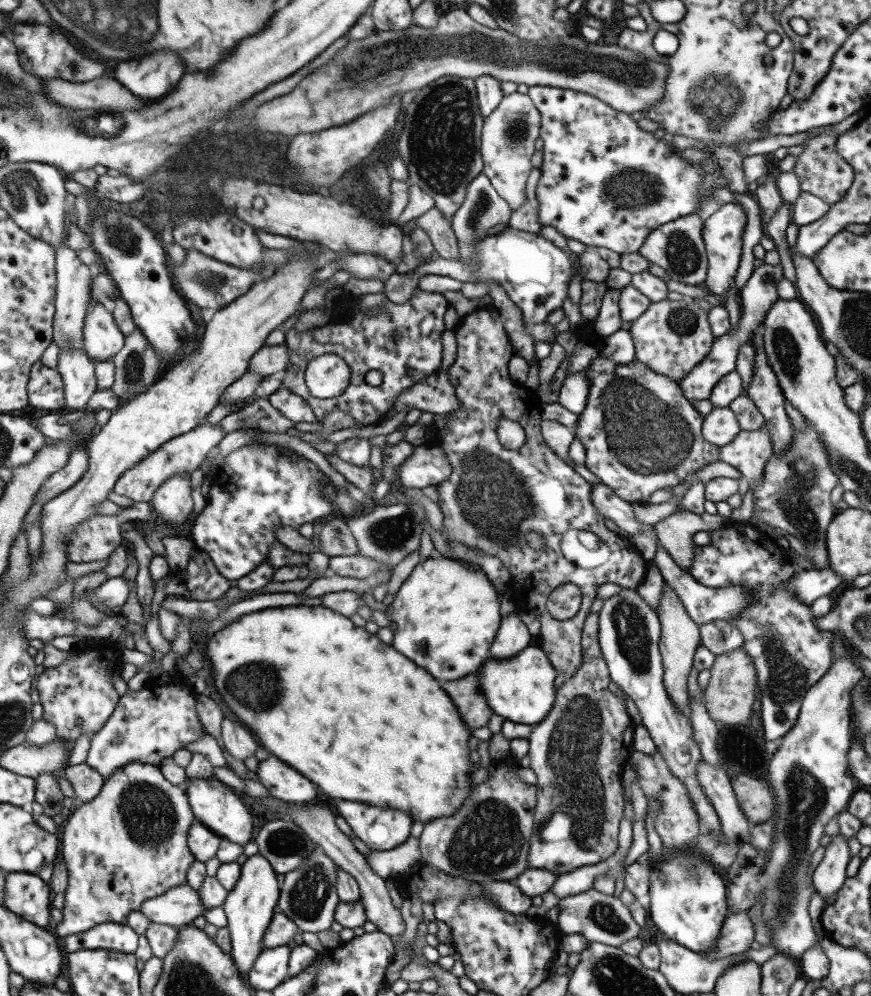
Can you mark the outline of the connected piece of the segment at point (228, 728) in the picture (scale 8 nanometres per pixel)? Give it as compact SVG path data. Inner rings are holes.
M225 717L221 719L220 735L223 749L242 762L245 758L252 756L257 748L253 736L245 728L241 728L237 722Z

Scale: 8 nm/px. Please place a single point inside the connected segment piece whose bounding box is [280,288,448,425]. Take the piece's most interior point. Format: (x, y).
(363, 343)

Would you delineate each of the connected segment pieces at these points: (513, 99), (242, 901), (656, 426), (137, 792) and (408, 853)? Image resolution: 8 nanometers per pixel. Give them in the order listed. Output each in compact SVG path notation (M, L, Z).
M520 92L503 96L499 105L484 118L480 133L480 158L482 173L489 179L495 192L511 211L525 202L525 180L531 170L531 156L535 152L535 140L539 138L540 115L530 99Z
M259 853L249 856L240 866L239 879L235 882L235 886L226 893L223 901L222 908L229 931L230 956L241 976L247 976L251 964L263 949L261 948L263 932L271 922L279 896L275 875L276 872L271 868L268 860Z
M600 350L584 370L587 377L587 398L585 408L578 414L573 425L573 436L583 444L585 468L611 488L619 498L629 503L645 503L649 494L653 494L655 490L677 486L695 470L719 461L718 447L701 436L703 416L683 396L677 381L654 373L635 360L627 364L615 364L603 357Z
M127 762L123 768L113 772L105 780L99 790L99 794L85 804L75 804L67 820L62 823L61 840L59 840L59 859L65 863L67 869L67 884L64 890L63 906L61 908L61 920L54 926L52 931L57 937L65 937L71 934L83 932L99 923L126 923L126 916L133 910L139 910L139 906L144 900L155 898L175 885L187 882L186 869L195 860L195 856L189 852L186 844L187 829L191 823L195 822L194 815L187 800L187 795L182 785L172 785L159 771L159 767L153 764L137 764L137 762Z
M408 837L403 844L391 850L369 851L365 855L365 862L373 870L373 874L385 879L407 869L413 861L421 860L418 842L417 839Z

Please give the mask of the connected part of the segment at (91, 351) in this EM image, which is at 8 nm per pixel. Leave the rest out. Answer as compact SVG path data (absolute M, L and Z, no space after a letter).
M97 302L83 317L81 340L86 356L95 362L111 360L122 348L124 336L117 328L111 312Z

